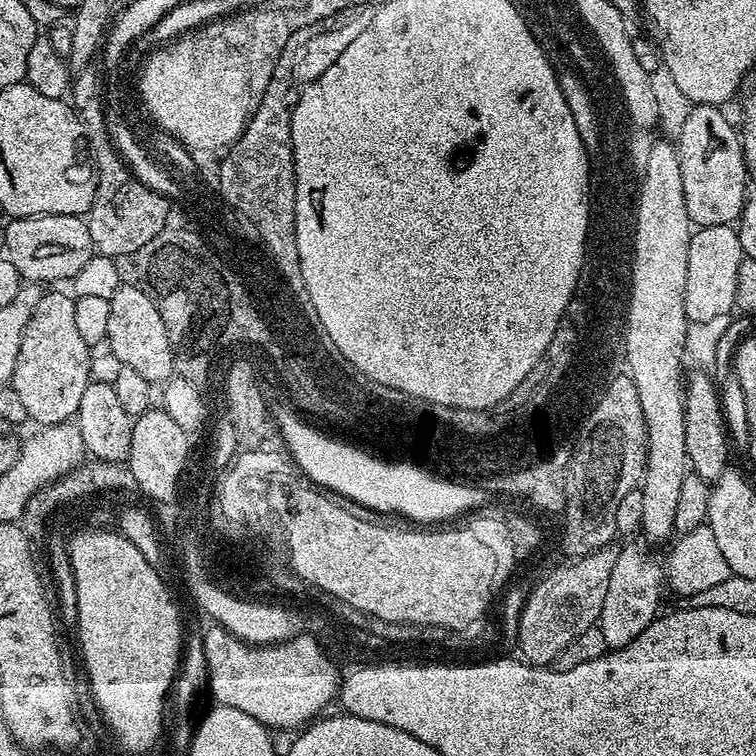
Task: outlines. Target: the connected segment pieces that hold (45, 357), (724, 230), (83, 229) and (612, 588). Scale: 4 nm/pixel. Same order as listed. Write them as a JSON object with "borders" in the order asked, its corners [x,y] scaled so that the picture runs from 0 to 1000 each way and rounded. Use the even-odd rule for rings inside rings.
{"borders":[[[[60,385],[54,390],[45,415],[40,415],[29,463],[24,463],[24,484],[19,484],[16,496],[15,511],[34,537],[38,557],[49,556],[53,563],[94,557],[120,499],[119,458],[108,452],[98,426],[99,396],[86,386]]],[[[967,296],[921,302],[913,315],[913,336],[907,336],[907,389],[905,409],[914,427],[934,427],[974,407],[976,352],[985,343],[981,320]]],[[[87,283],[65,286],[22,286],[5,302],[8,343],[19,347],[28,372],[94,372],[124,337],[115,290]]],[[[831,720],[815,731],[812,754],[807,759],[807,775],[802,775],[802,796],[796,796],[796,812],[791,821],[791,836],[799,845],[800,858],[827,857],[854,833],[868,819],[873,804],[873,782],[881,778],[881,751],[868,742],[862,730]]]]}

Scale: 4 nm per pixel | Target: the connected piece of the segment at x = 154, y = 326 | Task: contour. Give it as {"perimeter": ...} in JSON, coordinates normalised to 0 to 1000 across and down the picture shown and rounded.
{"perimeter":[[[160,376],[146,397],[146,431],[143,433],[144,456],[163,485],[179,489],[198,505],[217,505],[229,496],[228,459],[209,415],[209,405],[188,384],[171,376]]]}

